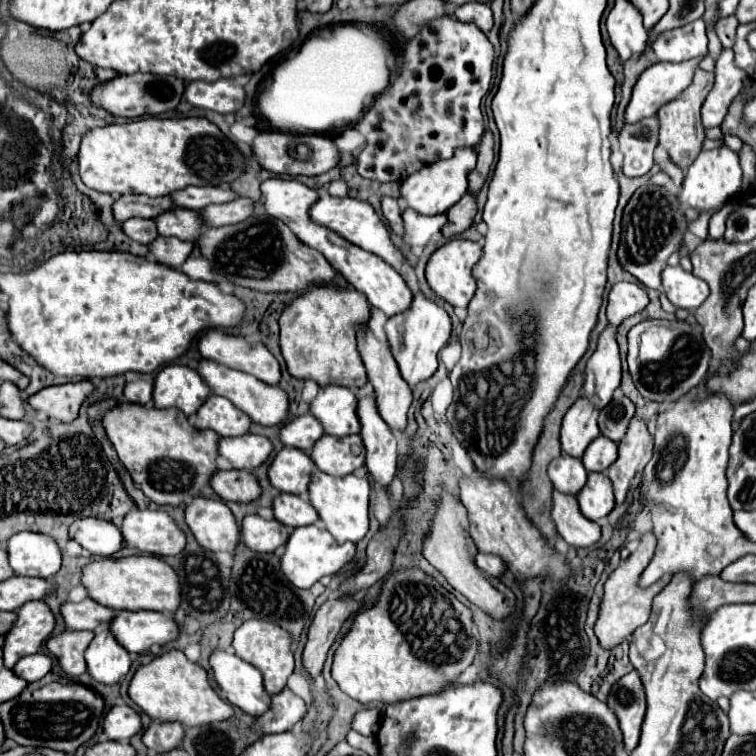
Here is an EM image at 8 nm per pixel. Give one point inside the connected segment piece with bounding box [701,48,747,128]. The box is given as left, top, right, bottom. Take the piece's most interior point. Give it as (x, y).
(728, 78)

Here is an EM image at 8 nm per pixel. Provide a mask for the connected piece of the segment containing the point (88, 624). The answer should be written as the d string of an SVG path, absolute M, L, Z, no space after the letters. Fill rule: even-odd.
M91 598L83 600L83 602L67 602L61 606L61 614L65 620L67 630L95 630L99 624L111 622L111 618L115 618L115 610L95 604Z

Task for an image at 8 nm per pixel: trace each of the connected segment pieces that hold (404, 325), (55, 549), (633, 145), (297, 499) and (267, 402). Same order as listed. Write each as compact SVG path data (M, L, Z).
M417 290L413 292L413 304L409 306L409 310L391 316L385 324L385 332L391 352L399 364L401 376L413 388L415 384L431 378L437 370L437 354L449 342L451 336L451 318L439 304L435 304L421 290Z
M19 532L9 538L9 564L19 576L51 578L61 568L61 550L47 534Z
M643 118L635 124L625 124L619 132L623 152L623 174L643 176L653 166L653 150L659 136L659 118Z
M279 494L273 502L273 512L275 518L289 528L319 522L319 514L315 514L315 508L307 502L307 498L295 494Z
M201 360L201 364L199 364L197 370L199 370L201 378L209 384L209 388L211 388L213 394L219 394L223 398L229 398L253 422L257 422L261 426L277 426L277 424L281 424L281 422L287 420L289 398L287 398L287 392L281 390L279 386L263 384L255 376L251 376L251 374L243 374L239 370L231 370L227 366L221 366L217 362L211 362L211 360Z

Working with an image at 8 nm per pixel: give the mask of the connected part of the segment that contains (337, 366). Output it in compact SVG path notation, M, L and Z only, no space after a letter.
M317 284L303 296L295 298L289 308L281 314L281 354L287 364L287 372L301 380L315 380L319 386L339 384L347 388L363 388L365 368L357 352L355 328L367 324L371 318L367 298L349 288L339 290L335 286Z

